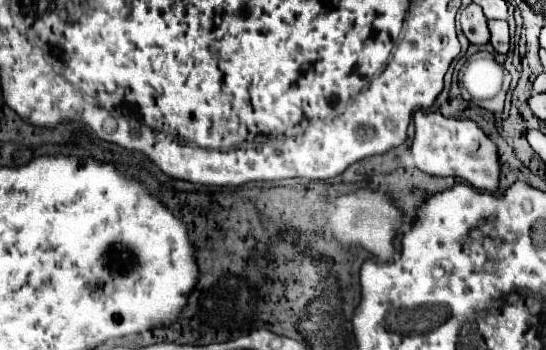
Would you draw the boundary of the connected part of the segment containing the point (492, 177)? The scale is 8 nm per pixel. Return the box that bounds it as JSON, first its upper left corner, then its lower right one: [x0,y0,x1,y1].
[411,111,499,193]

